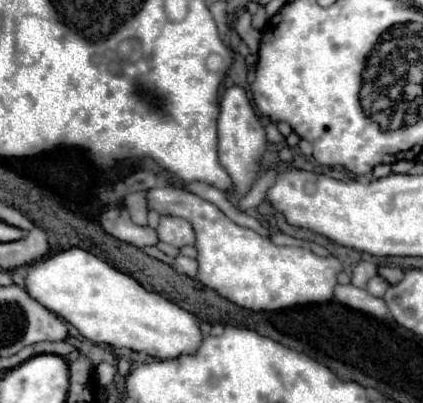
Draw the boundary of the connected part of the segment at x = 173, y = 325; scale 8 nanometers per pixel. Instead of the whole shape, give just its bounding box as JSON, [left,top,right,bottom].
[24,247,202,359]

